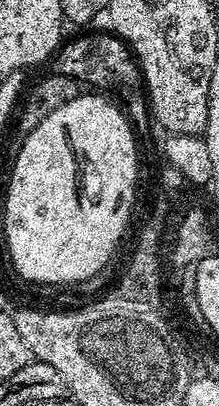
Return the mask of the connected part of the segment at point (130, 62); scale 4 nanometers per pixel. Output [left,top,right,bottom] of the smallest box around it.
[51,33,147,102]

